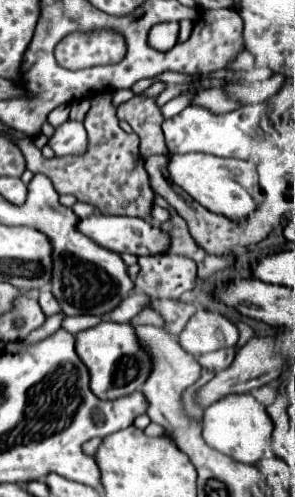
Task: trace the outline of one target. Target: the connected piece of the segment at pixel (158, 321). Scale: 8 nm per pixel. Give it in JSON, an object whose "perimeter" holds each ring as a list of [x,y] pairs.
{"perimeter":[[[146,303],[144,305],[144,309],[132,319],[132,323],[138,323],[138,325],[142,325],[142,323],[150,323],[150,325],[164,325],[164,319],[162,319],[162,315],[152,307],[152,303]]]}

